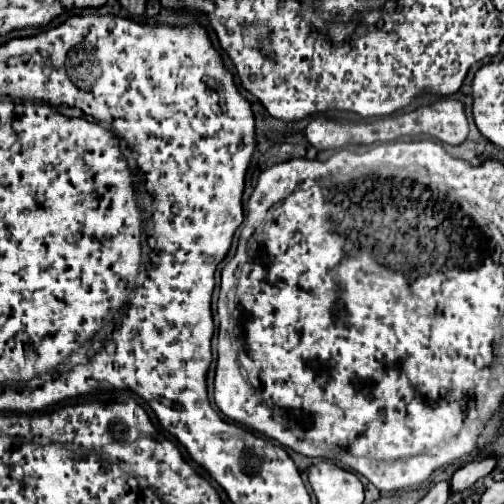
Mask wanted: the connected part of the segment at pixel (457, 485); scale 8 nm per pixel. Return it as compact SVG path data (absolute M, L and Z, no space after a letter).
M489 458L489 460L473 460L469 464L465 464L463 468L459 468L453 476L451 476L451 494L455 492L463 492L469 486L473 486L479 478L485 478L493 468L495 468L497 460Z

